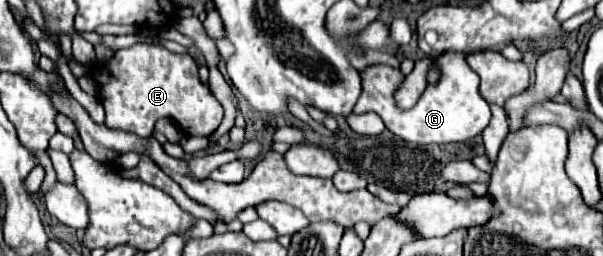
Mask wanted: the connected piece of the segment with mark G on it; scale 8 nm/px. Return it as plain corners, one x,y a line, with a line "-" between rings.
444,53
438,57
438,61
434,61
434,67
438,67
440,73
438,81
428,83
418,103
406,111
400,109
394,101
394,93
404,81
400,69
390,69
390,65
370,65
370,69
362,69
362,93
354,105
354,113
378,113
388,131
416,145
460,143
480,135
490,123
490,107
478,93
478,75
468,67
460,53

